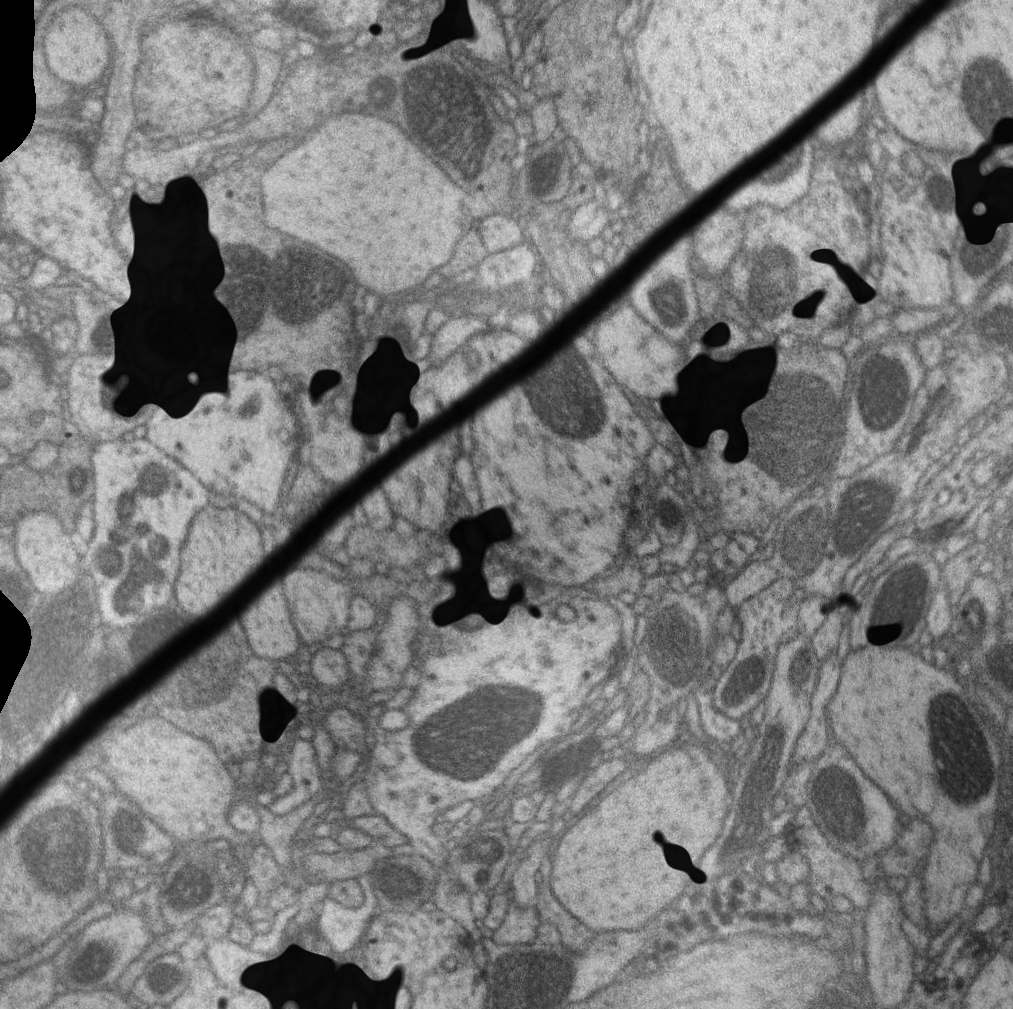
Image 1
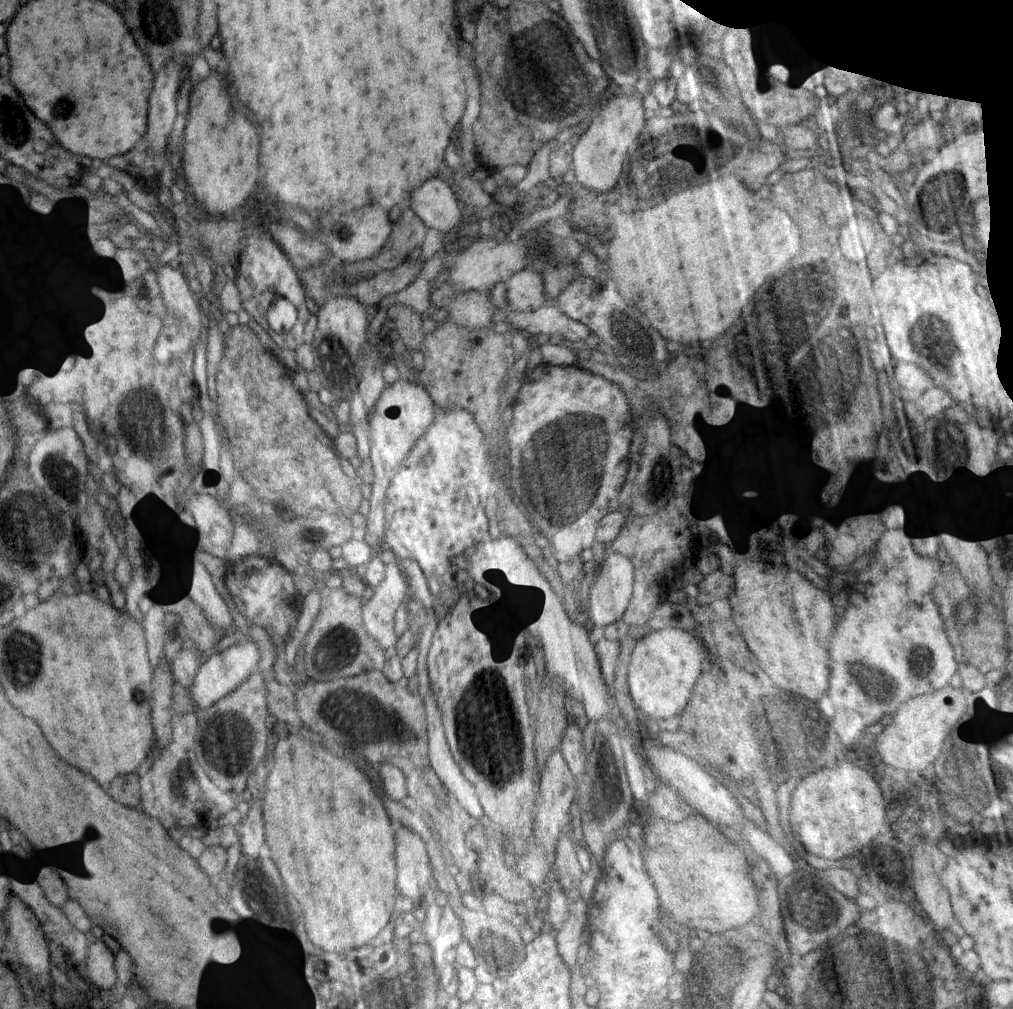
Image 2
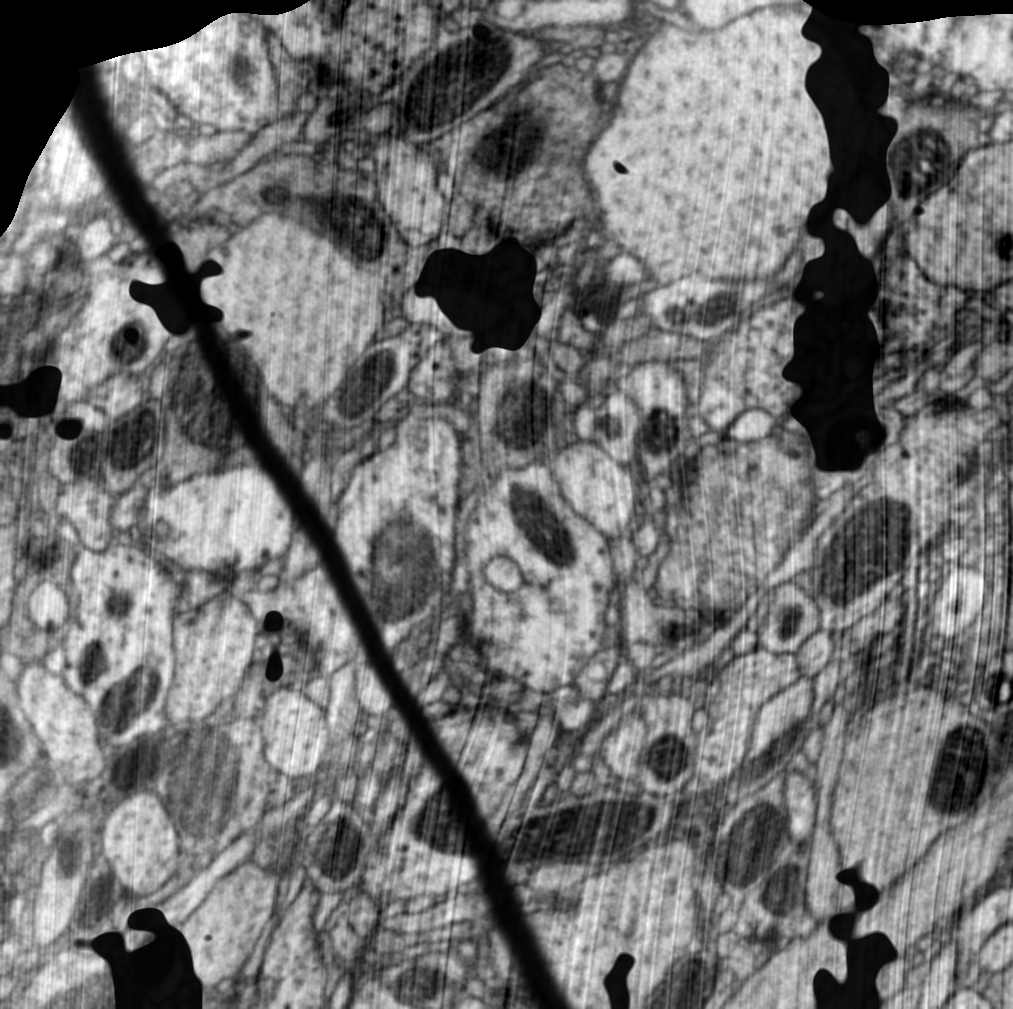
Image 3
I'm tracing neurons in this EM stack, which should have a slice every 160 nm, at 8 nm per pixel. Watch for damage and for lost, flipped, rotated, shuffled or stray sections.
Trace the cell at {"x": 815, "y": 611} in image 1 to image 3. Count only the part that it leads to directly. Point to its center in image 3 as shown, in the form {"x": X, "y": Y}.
{"x": 815, "y": 653}

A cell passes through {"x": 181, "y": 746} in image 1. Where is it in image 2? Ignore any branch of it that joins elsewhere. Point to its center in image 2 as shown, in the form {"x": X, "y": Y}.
{"x": 700, "y": 877}

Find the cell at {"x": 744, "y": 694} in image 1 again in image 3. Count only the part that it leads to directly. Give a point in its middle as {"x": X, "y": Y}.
{"x": 739, "y": 694}

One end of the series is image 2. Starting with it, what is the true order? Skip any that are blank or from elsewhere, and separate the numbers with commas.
2, 3, 1

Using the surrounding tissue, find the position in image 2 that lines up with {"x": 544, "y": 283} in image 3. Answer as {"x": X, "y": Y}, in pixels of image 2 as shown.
{"x": 467, "y": 214}

